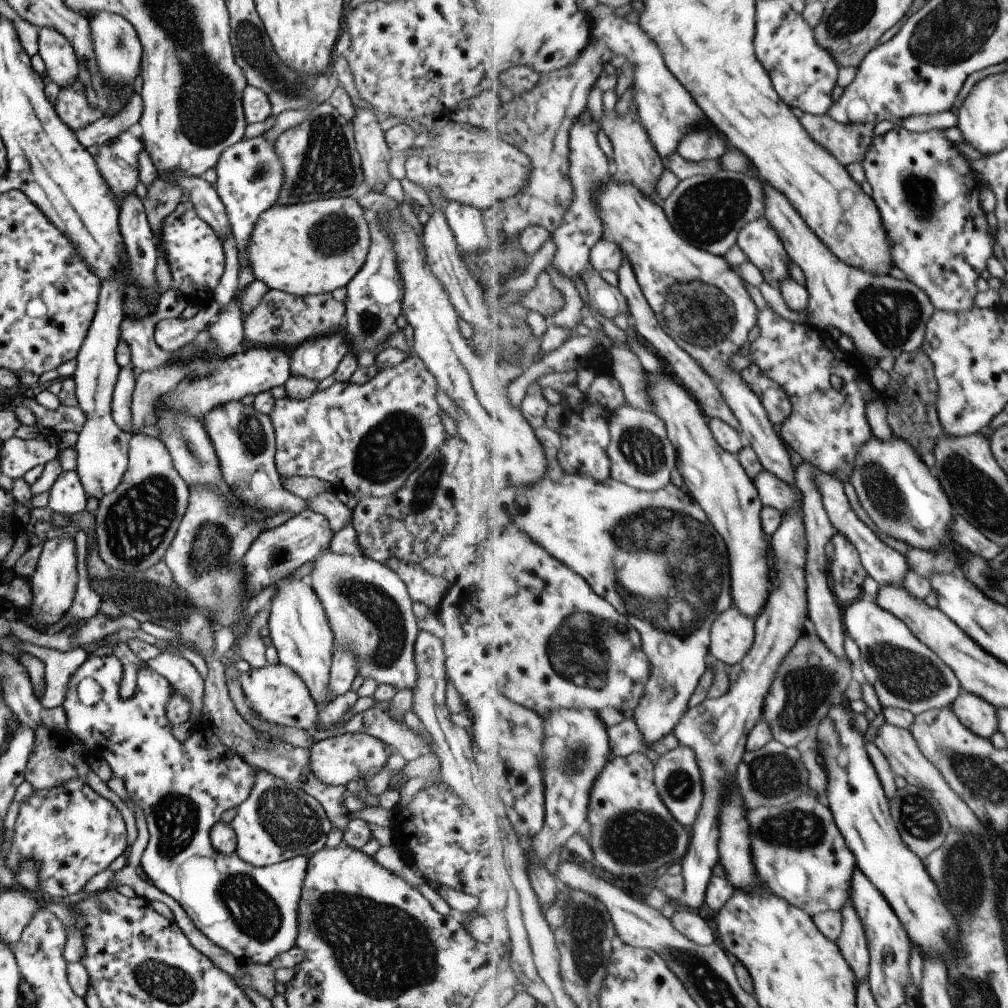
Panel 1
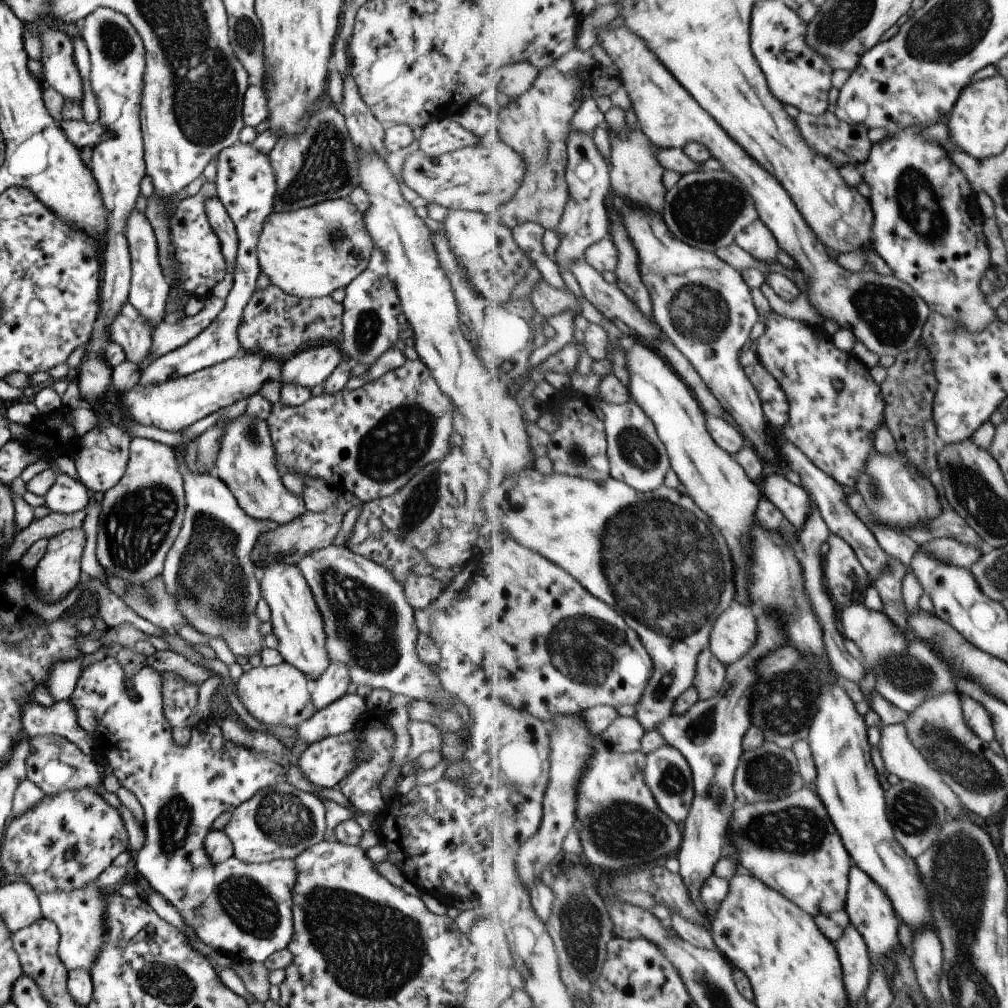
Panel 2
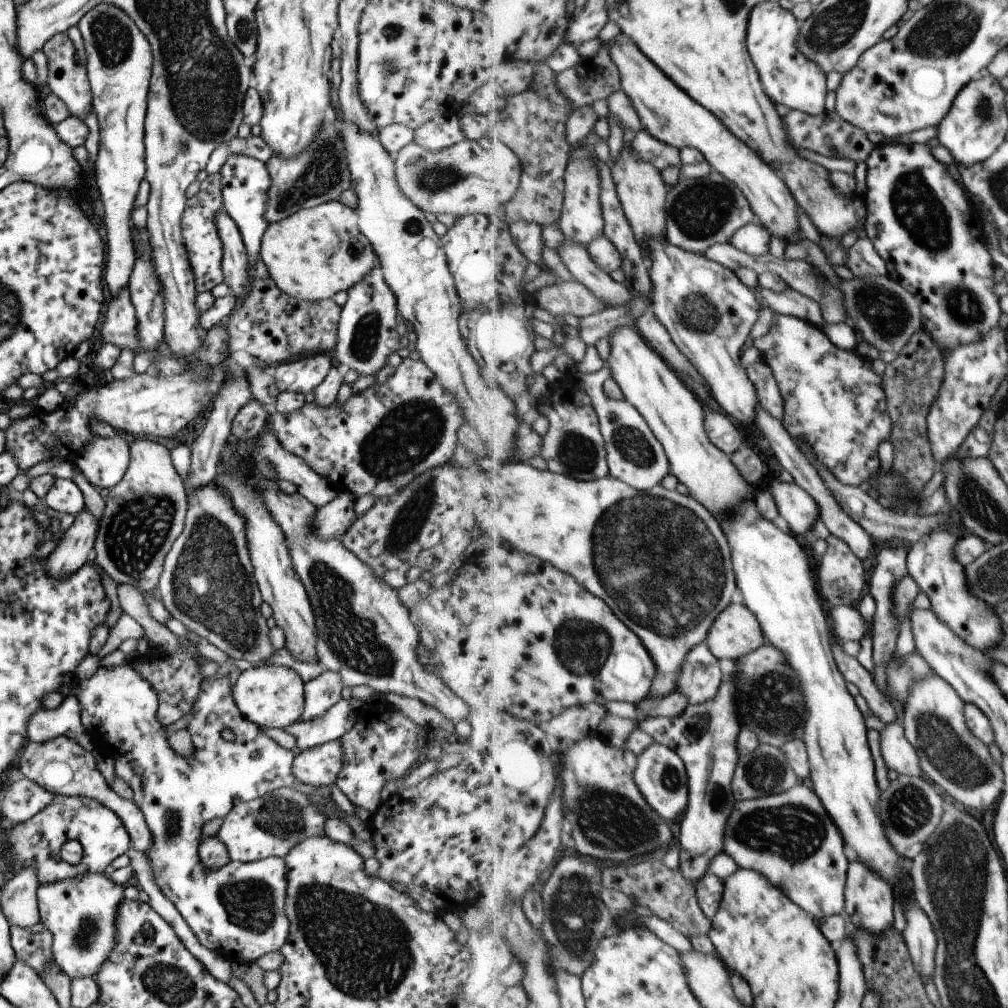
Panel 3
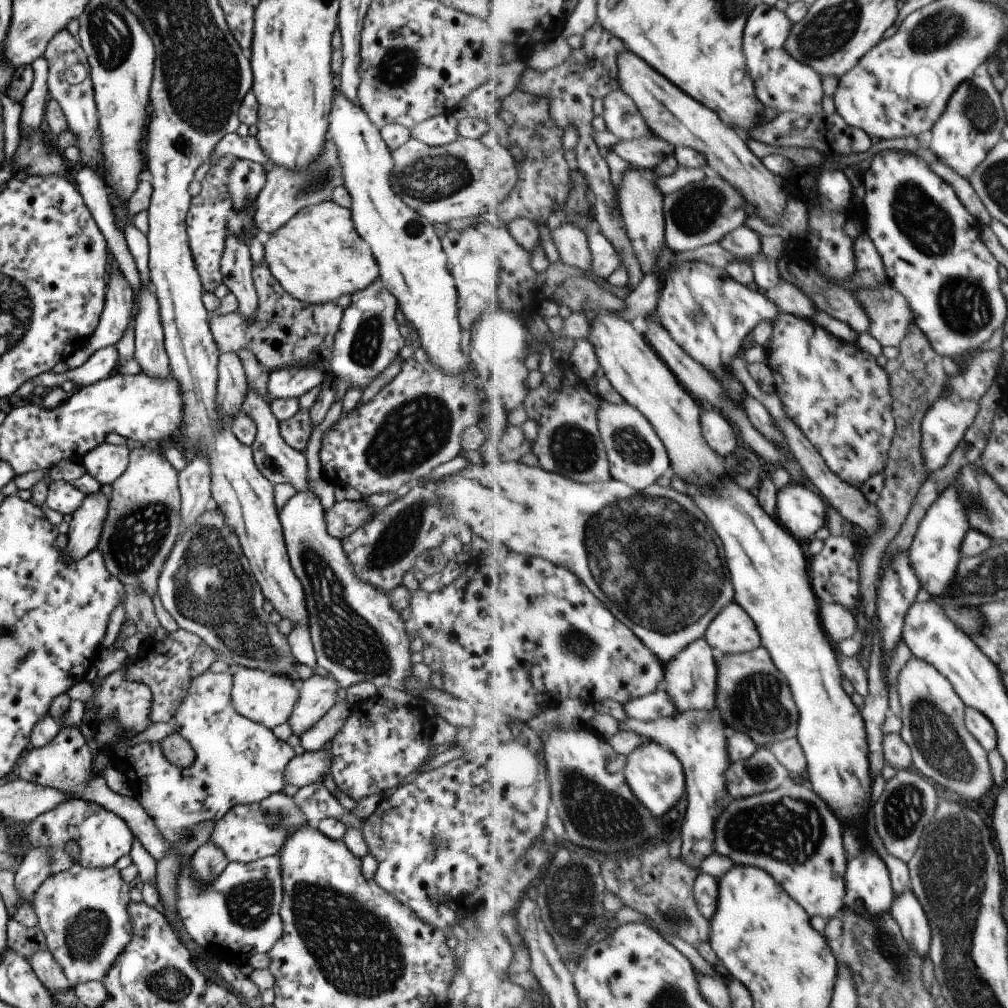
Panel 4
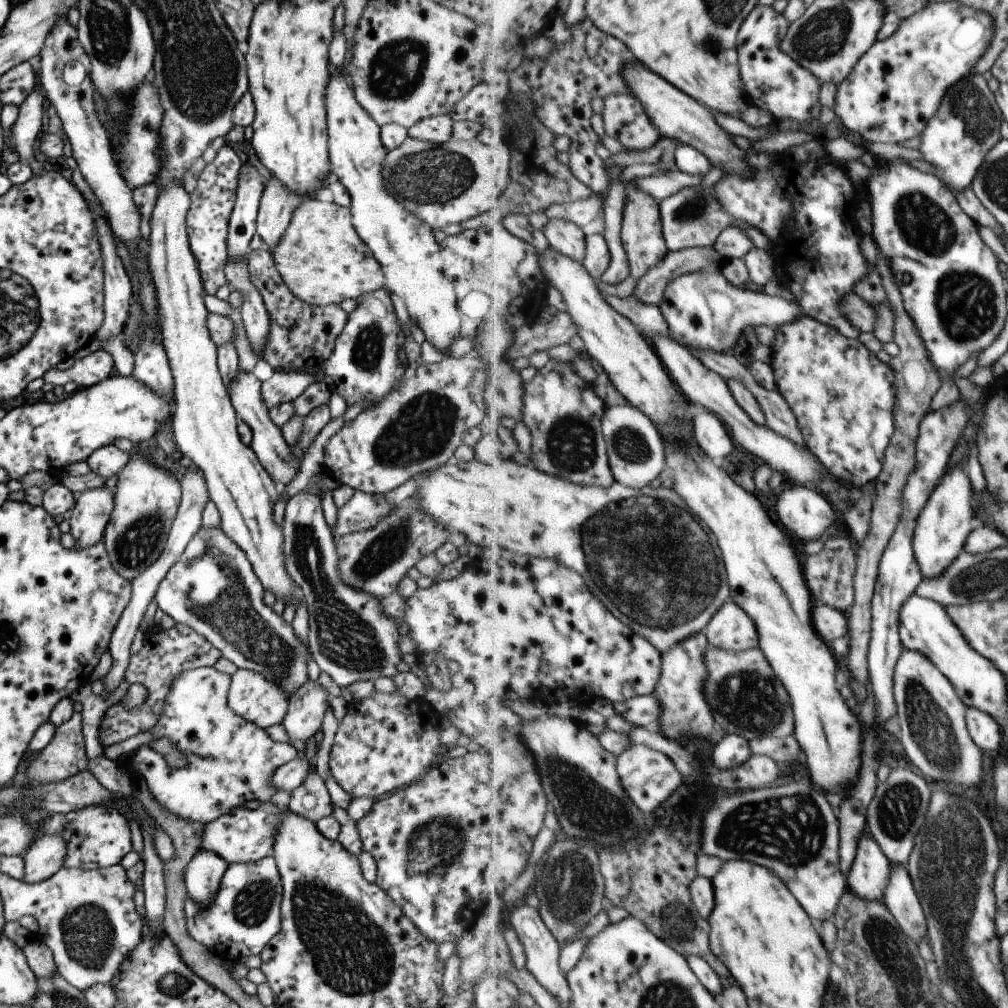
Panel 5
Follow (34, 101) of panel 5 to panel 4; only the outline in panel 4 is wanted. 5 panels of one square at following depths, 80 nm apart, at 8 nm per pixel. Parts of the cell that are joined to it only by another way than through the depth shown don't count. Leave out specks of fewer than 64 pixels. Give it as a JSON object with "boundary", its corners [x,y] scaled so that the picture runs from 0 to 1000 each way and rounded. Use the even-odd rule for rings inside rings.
{"boundary":[[[39,56],[30,63],[32,68],[32,83],[21,101],[21,114],[19,119],[19,134],[27,135],[33,129],[39,129],[41,119],[44,117],[47,62]]]}

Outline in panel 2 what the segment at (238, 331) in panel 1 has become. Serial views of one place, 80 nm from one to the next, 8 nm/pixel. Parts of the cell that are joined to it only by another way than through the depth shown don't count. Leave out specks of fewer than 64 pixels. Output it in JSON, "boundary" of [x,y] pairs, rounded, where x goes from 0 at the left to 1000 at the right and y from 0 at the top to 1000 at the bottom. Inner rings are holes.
{"boundary":[[[238,142],[219,148],[213,157],[214,195],[229,217],[235,237],[234,255],[230,270],[230,285],[222,296],[222,303],[213,317],[193,335],[159,354],[154,354],[140,366],[137,379],[140,382],[161,380],[172,375],[183,374],[193,368],[208,364],[233,353],[238,341],[235,326],[240,316],[243,302],[251,292],[257,274],[254,242],[263,215],[270,209],[274,177],[266,153],[254,150],[249,142]]]}

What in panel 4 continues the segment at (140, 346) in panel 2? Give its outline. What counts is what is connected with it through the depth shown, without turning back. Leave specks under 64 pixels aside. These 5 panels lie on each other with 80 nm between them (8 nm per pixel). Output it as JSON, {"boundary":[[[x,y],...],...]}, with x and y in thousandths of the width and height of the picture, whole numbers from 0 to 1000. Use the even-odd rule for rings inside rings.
{"boundary":[[[111,259],[107,262],[107,280],[104,286],[104,299],[98,320],[86,337],[84,345],[68,353],[63,360],[68,365],[76,365],[92,349],[99,345],[114,342],[128,325],[130,315],[130,288],[122,272]]]}

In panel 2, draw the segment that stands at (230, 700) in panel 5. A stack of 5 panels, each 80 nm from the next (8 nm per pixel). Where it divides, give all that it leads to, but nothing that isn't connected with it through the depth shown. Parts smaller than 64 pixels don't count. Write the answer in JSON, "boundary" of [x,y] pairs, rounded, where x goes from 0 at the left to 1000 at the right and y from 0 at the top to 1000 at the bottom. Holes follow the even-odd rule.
{"boundary":[[[281,655],[268,662],[259,659],[241,666],[234,675],[236,694],[255,716],[267,720],[294,721],[313,705],[309,696],[307,679],[300,667]]]}

